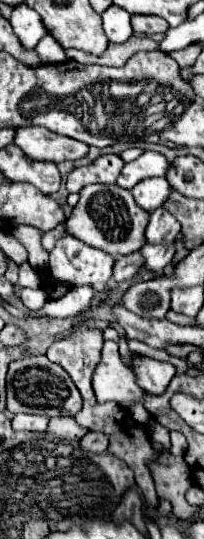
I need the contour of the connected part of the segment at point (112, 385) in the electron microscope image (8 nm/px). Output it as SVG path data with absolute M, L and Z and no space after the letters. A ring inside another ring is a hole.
M105 341L103 345L101 363L93 373L93 391L99 403L113 401L125 409L145 399L145 391L137 387L137 379L133 379L133 371L123 363L115 341Z

